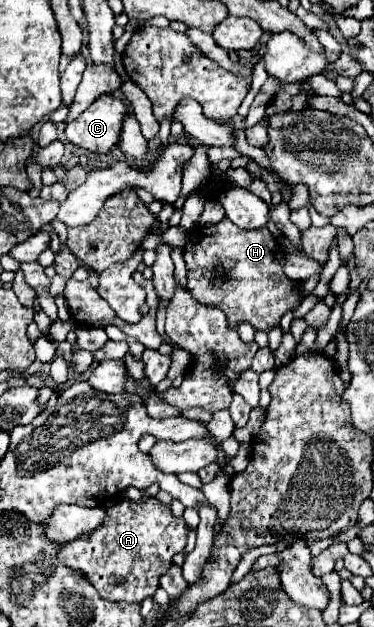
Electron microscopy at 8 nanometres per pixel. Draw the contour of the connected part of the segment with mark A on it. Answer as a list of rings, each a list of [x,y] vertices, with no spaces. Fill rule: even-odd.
[[[150,496],[142,502],[122,500],[108,508],[106,522],[94,534],[68,542],[62,550],[62,560],[66,566],[82,570],[104,598],[140,604],[156,592],[160,574],[172,566],[172,556],[184,550],[186,534],[184,520],[176,520],[170,506],[160,504],[156,498]]]

